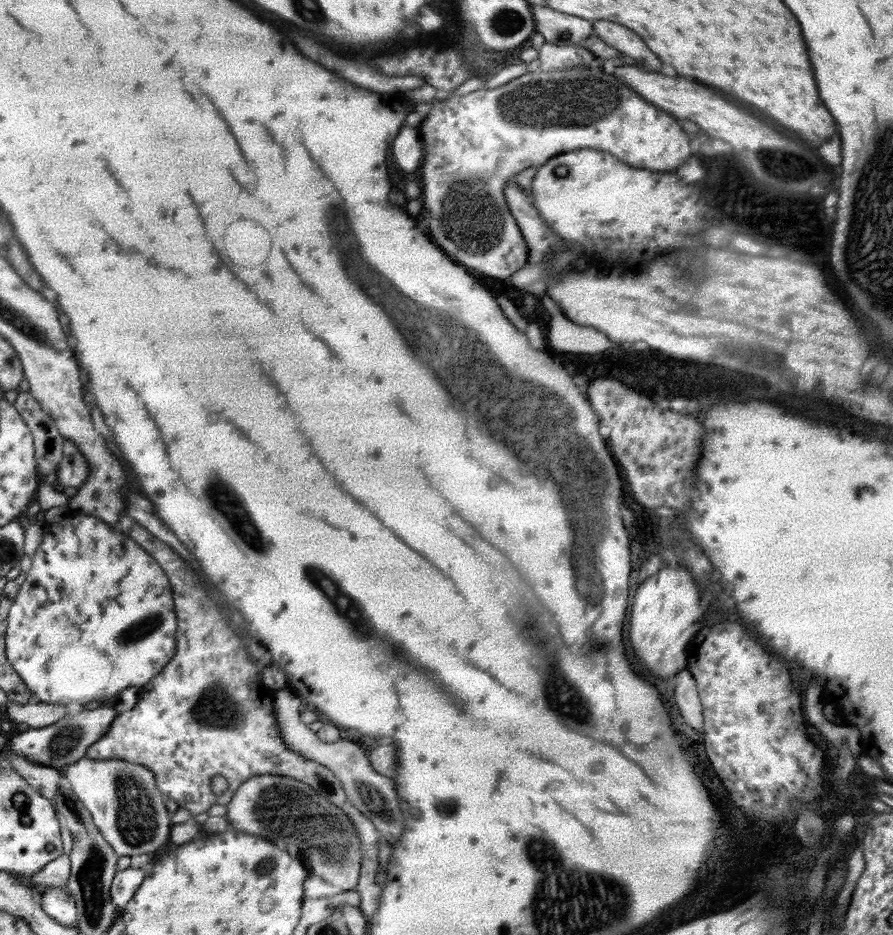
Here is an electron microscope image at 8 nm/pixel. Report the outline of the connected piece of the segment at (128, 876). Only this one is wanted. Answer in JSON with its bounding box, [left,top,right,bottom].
[111,866,147,912]

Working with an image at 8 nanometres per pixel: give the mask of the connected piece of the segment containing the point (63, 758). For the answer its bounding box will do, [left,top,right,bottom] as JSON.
[2,706,117,772]

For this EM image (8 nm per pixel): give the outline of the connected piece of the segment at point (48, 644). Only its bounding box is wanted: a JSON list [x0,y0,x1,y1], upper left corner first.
[5,512,177,705]

